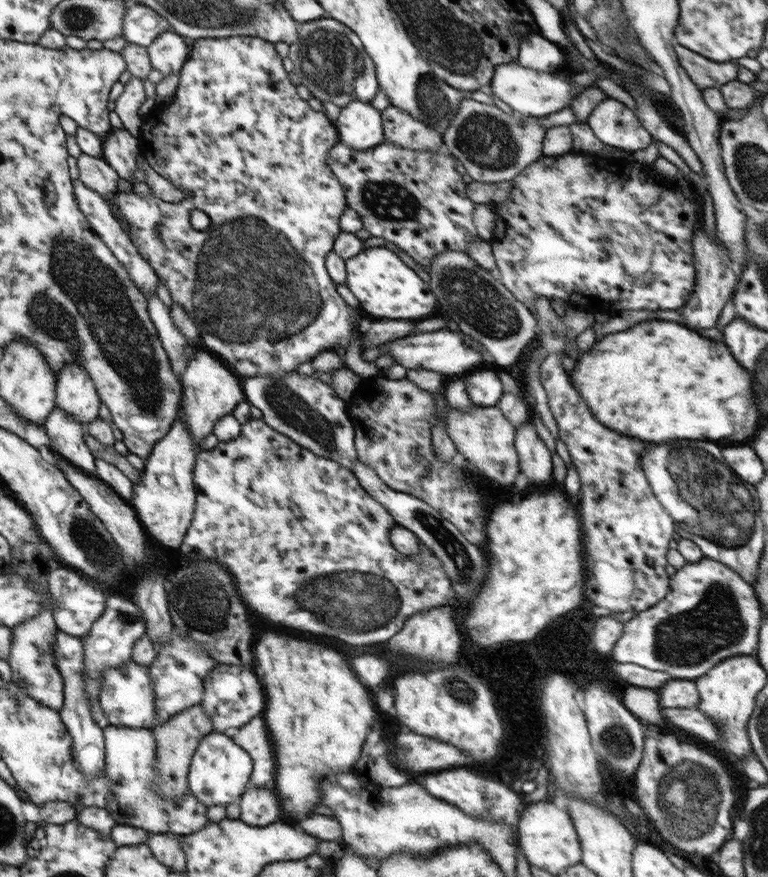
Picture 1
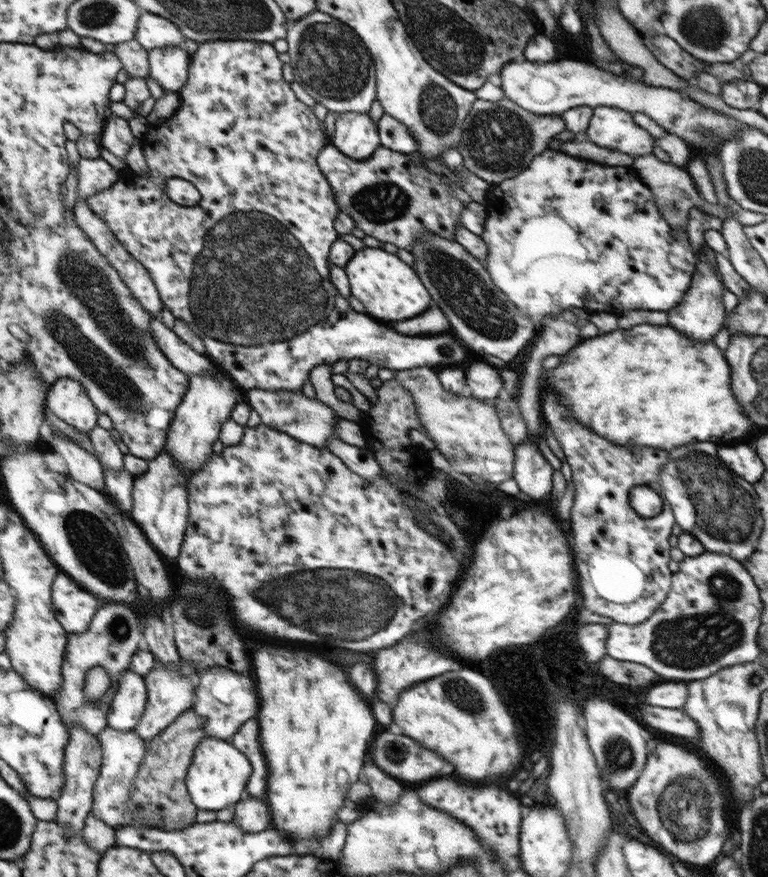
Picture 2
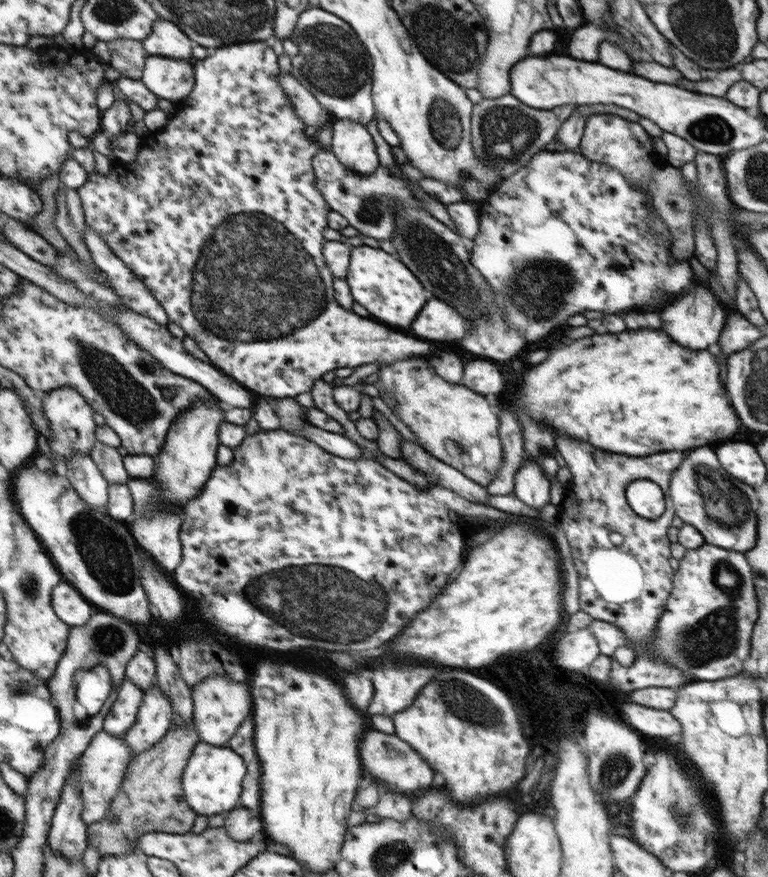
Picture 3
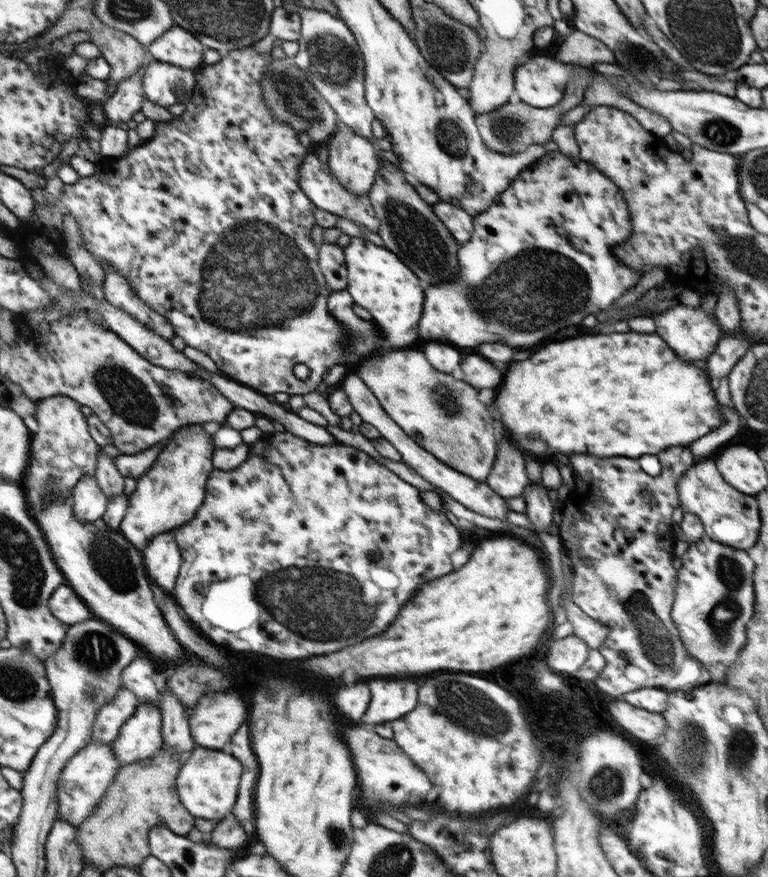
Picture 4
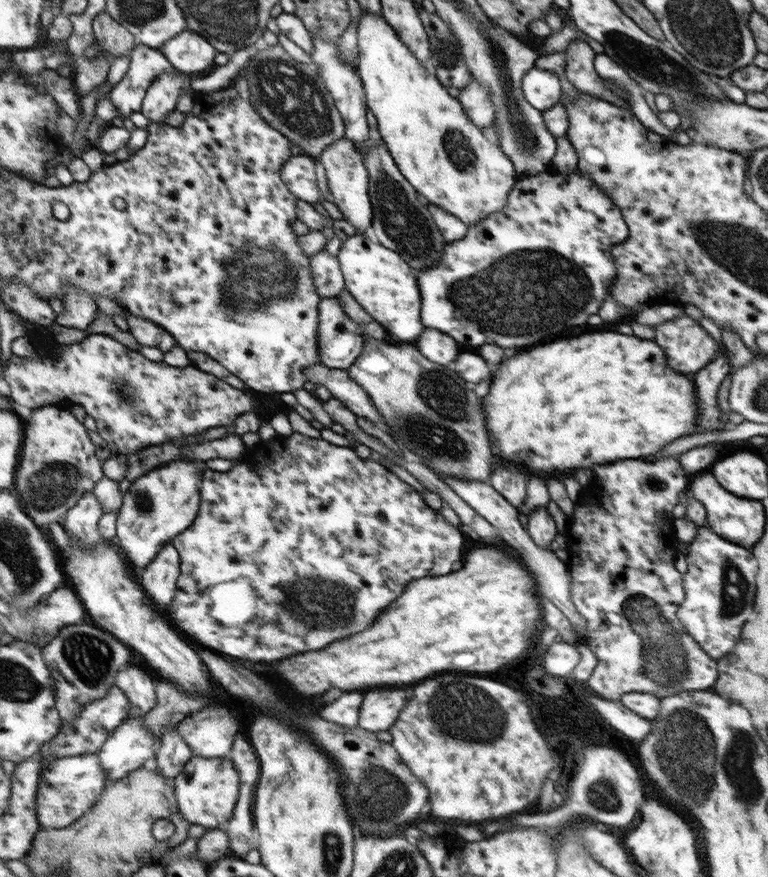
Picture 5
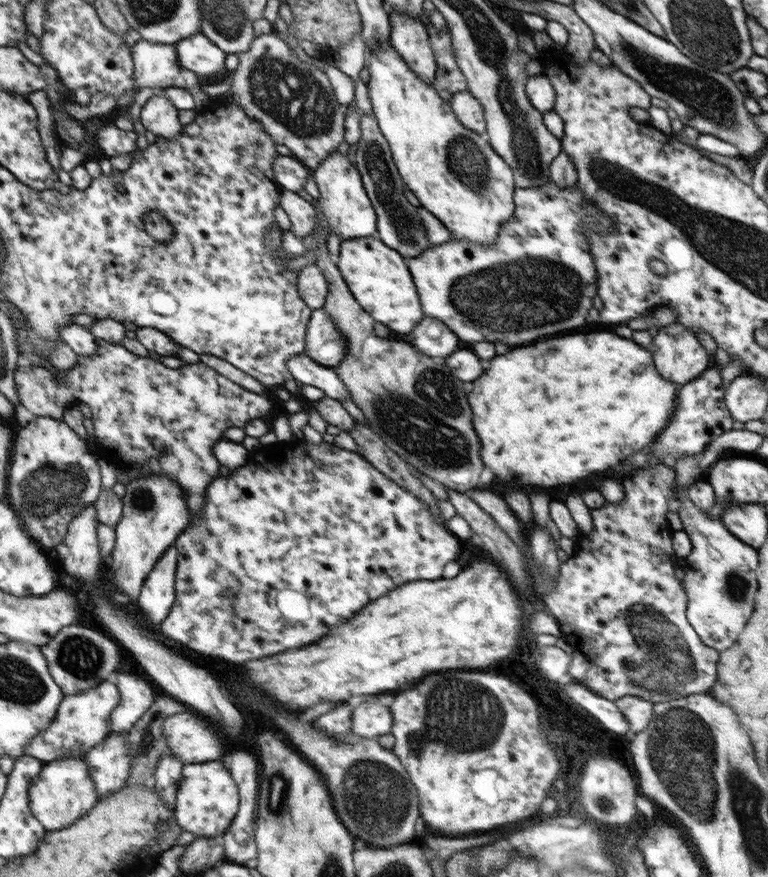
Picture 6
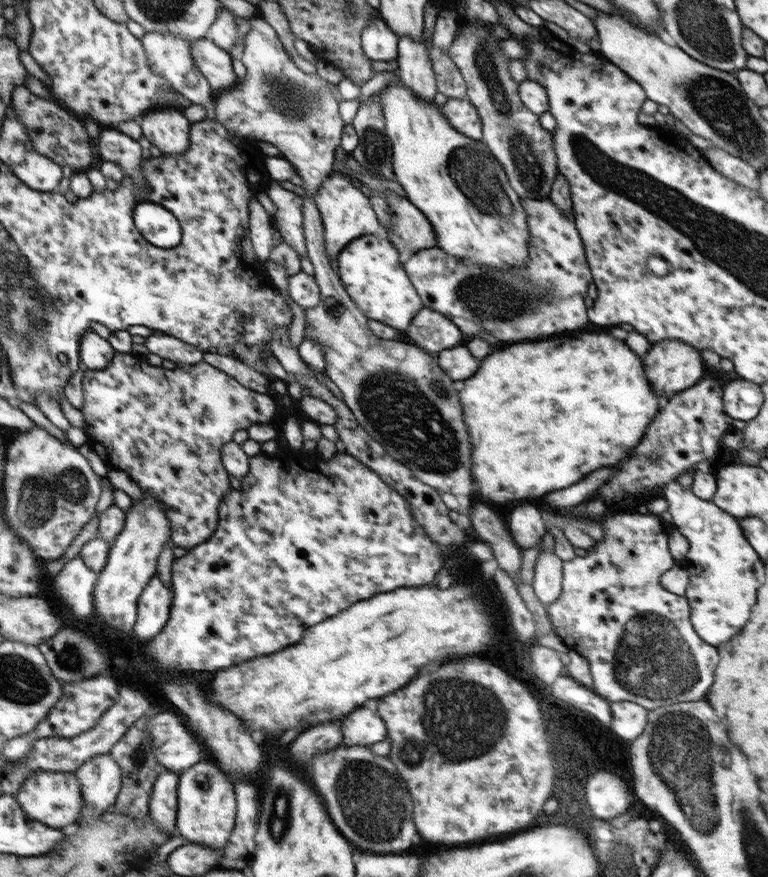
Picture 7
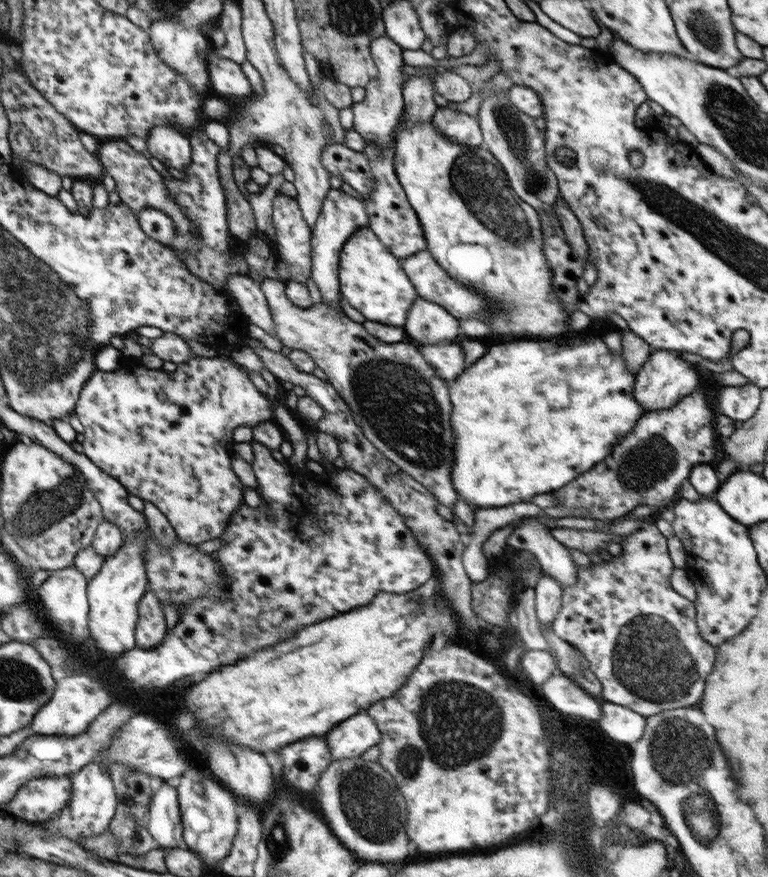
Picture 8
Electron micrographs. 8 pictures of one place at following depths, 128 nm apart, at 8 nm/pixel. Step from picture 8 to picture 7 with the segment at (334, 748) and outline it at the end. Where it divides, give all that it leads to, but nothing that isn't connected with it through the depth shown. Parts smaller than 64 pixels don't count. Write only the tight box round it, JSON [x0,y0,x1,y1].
[340,708,388,745]

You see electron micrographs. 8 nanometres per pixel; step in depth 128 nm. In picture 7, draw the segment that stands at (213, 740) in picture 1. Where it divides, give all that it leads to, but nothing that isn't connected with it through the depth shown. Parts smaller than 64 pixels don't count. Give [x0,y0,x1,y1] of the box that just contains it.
[176,762,236,850]

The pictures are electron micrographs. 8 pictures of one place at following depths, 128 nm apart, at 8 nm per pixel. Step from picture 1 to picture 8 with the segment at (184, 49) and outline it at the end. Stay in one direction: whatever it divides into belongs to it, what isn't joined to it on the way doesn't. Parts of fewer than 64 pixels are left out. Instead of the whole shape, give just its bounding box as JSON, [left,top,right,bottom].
[147,125,192,170]

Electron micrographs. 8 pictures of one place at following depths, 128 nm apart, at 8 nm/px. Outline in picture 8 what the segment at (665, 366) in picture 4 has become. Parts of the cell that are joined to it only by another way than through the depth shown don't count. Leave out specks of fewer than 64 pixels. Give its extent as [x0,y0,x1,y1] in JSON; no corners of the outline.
[450,336,644,508]

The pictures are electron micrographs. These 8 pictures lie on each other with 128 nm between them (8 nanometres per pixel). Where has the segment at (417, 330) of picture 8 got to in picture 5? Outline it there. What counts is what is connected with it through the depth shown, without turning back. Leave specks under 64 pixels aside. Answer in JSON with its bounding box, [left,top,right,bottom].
[416,328,458,366]

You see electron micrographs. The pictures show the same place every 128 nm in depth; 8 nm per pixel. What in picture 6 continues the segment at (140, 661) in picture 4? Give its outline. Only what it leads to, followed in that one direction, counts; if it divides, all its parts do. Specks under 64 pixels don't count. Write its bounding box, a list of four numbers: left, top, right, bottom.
[110,674,154,733]

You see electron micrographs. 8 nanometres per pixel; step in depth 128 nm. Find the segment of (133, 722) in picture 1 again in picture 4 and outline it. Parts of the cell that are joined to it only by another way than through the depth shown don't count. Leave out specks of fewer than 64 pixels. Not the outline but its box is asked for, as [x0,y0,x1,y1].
[92,688,141,743]

